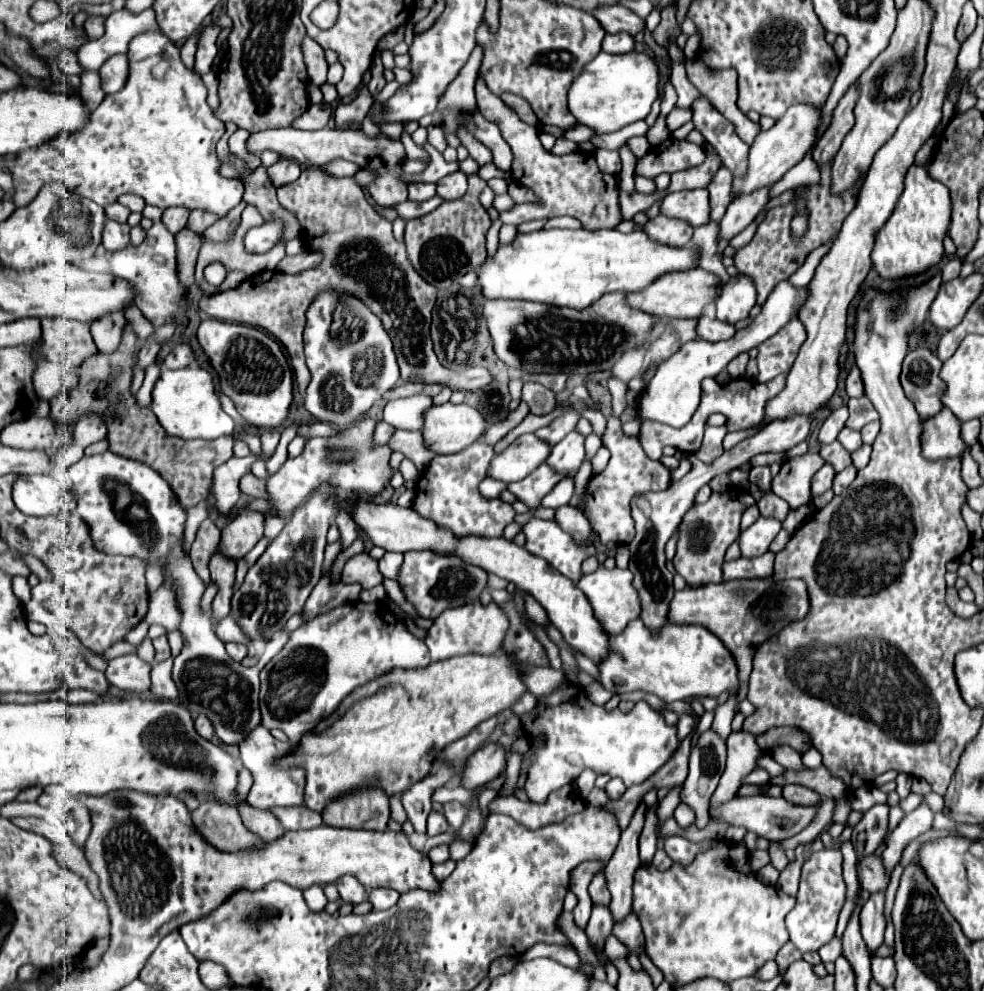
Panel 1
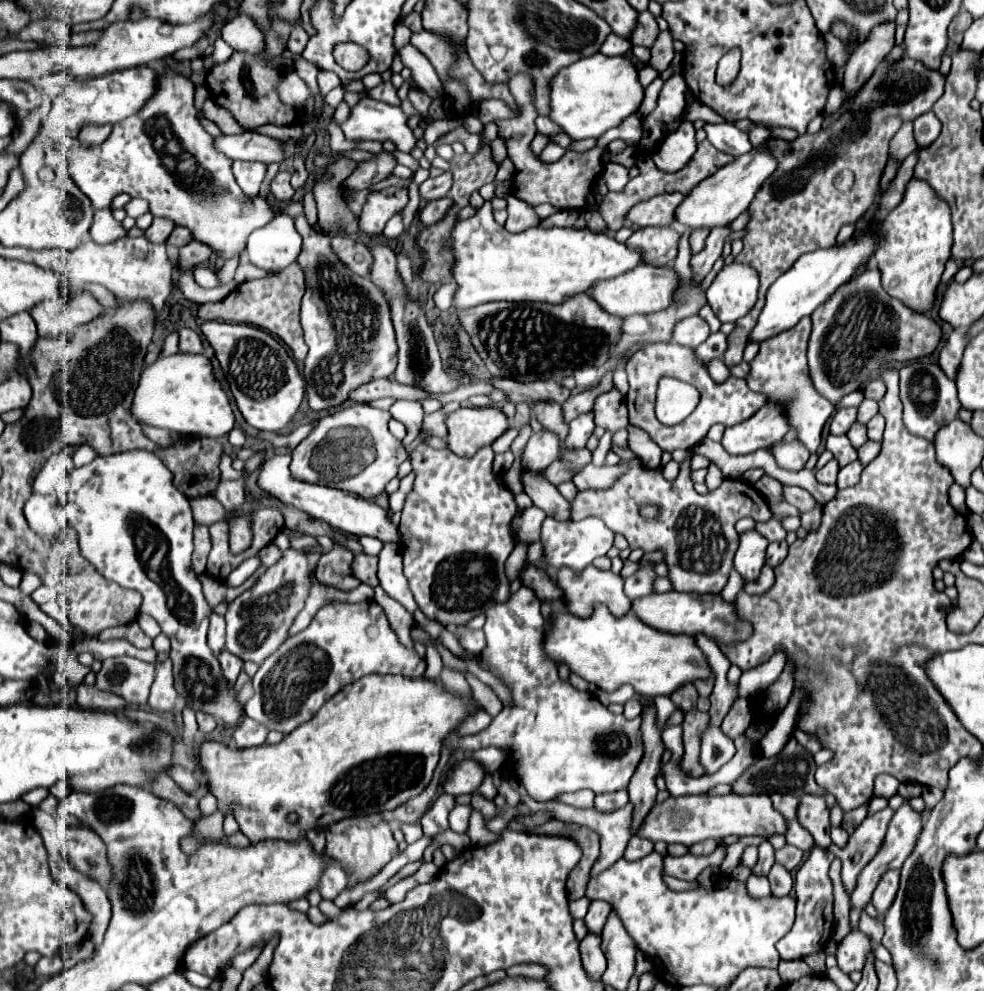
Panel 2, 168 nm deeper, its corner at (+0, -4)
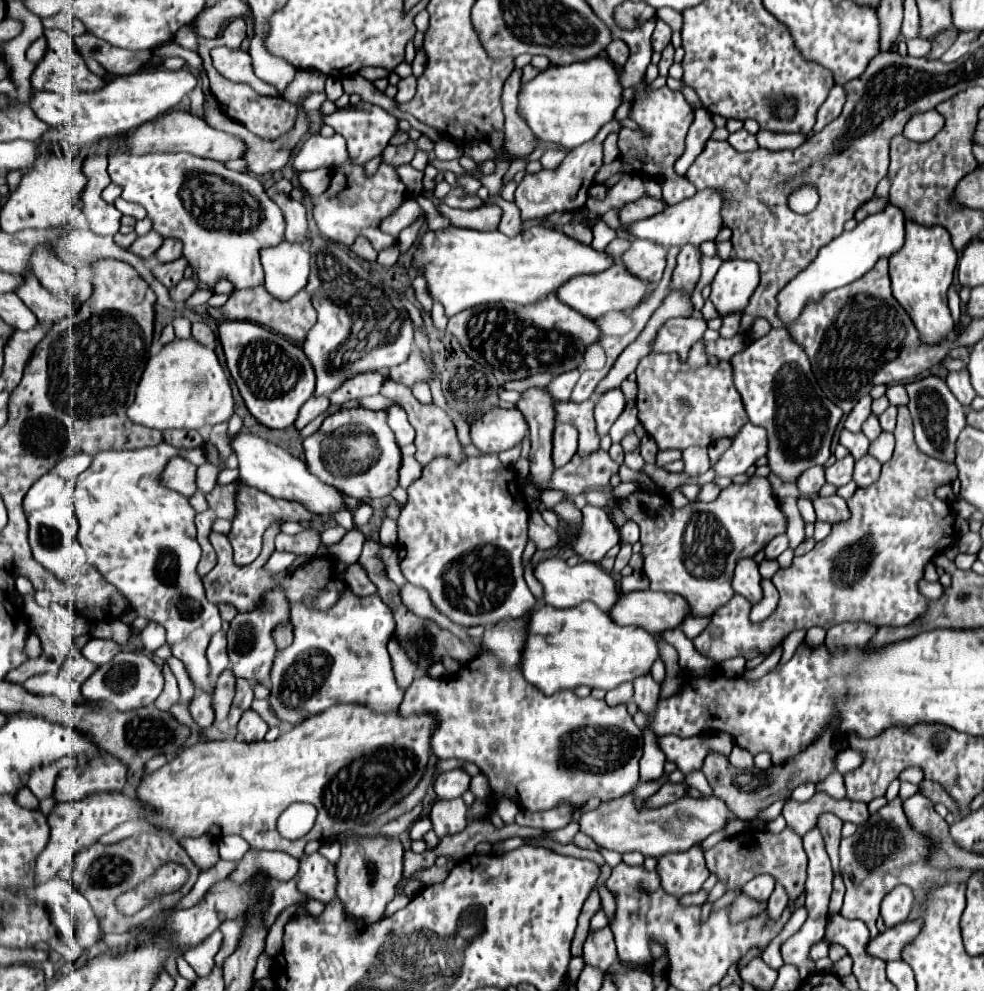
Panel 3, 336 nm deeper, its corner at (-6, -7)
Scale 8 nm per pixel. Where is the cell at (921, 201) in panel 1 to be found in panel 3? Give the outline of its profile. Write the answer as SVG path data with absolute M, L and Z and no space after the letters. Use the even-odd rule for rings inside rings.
M907 221L905 245L895 255L889 257L889 275L891 275L893 297L913 319L921 343L935 345L947 339L955 329L953 317L947 307L947 289L953 283L955 267L957 267L957 251L953 249L951 237L943 227L939 225L923 227Z

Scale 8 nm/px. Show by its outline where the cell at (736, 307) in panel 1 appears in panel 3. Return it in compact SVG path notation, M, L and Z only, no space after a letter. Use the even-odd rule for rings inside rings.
M727 259L721 263L711 283L709 299L713 301L719 315L727 315L731 311L743 311L757 283L759 283L759 269L755 263L743 259Z

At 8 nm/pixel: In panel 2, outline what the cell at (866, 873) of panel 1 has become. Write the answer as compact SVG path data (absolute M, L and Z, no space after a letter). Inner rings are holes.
M889 870L881 876L875 892L873 892L873 898L871 898L871 904L877 908L879 914L885 914L887 908L891 906L893 898L895 898L895 892L899 888L899 870Z

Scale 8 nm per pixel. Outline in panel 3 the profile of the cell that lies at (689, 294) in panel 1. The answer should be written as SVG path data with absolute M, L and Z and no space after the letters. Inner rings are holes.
M617 261L607 271L601 271L595 275L577 275L575 279L569 279L555 293L557 293L559 301L573 307L581 315L597 319L609 311L629 311L629 309L637 307L641 303L643 295L647 293L647 287L649 287L649 283L643 283L641 279L635 279L633 275L629 275L629 271L623 267L623 263Z

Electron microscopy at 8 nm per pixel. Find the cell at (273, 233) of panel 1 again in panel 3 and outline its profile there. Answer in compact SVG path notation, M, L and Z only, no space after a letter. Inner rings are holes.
M283 241L279 247L263 251L265 289L279 301L289 301L307 285L309 251Z

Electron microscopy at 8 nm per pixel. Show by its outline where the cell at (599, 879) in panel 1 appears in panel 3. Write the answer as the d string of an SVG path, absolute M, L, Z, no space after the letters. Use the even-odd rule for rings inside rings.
M609 927L599 929L595 933L589 933L585 949L583 949L583 961L585 961L585 965L597 967L603 973L617 961L615 937L613 937Z

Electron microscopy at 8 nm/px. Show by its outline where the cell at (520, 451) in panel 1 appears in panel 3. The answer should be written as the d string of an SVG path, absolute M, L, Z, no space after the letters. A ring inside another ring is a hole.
M557 423L553 435L553 461L555 467L567 465L577 453L577 429L569 423Z

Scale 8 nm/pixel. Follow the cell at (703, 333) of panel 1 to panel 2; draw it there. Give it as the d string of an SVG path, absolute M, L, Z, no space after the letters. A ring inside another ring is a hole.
M691 316L681 322L677 322L673 330L673 342L687 346L687 348L697 348L697 344L703 344L707 336L711 334L707 322L701 316Z

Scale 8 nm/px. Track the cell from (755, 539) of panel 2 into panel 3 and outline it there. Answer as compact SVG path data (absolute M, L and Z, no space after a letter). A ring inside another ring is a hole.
M741 559L737 563L731 587L737 595L743 595L751 605L759 603L759 599L763 597L763 591L761 591L759 565L755 563L755 559Z

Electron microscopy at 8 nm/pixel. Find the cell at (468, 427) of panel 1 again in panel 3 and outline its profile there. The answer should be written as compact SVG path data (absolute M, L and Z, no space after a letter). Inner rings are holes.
M493 407L471 425L473 445L483 453L501 453L519 445L529 433L529 425L519 409Z

